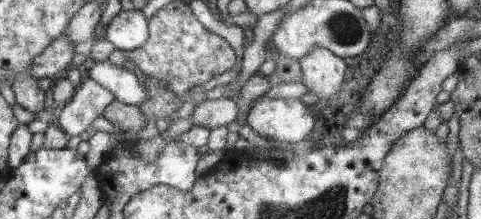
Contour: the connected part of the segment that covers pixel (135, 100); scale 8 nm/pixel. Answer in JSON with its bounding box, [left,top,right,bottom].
[89,59,146,107]

